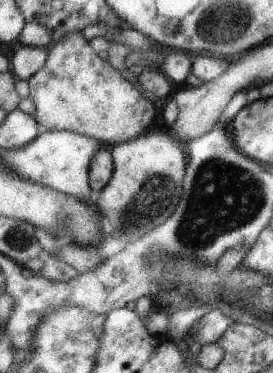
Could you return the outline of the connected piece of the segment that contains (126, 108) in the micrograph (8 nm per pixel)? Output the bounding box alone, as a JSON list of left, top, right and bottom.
[27,32,157,147]

